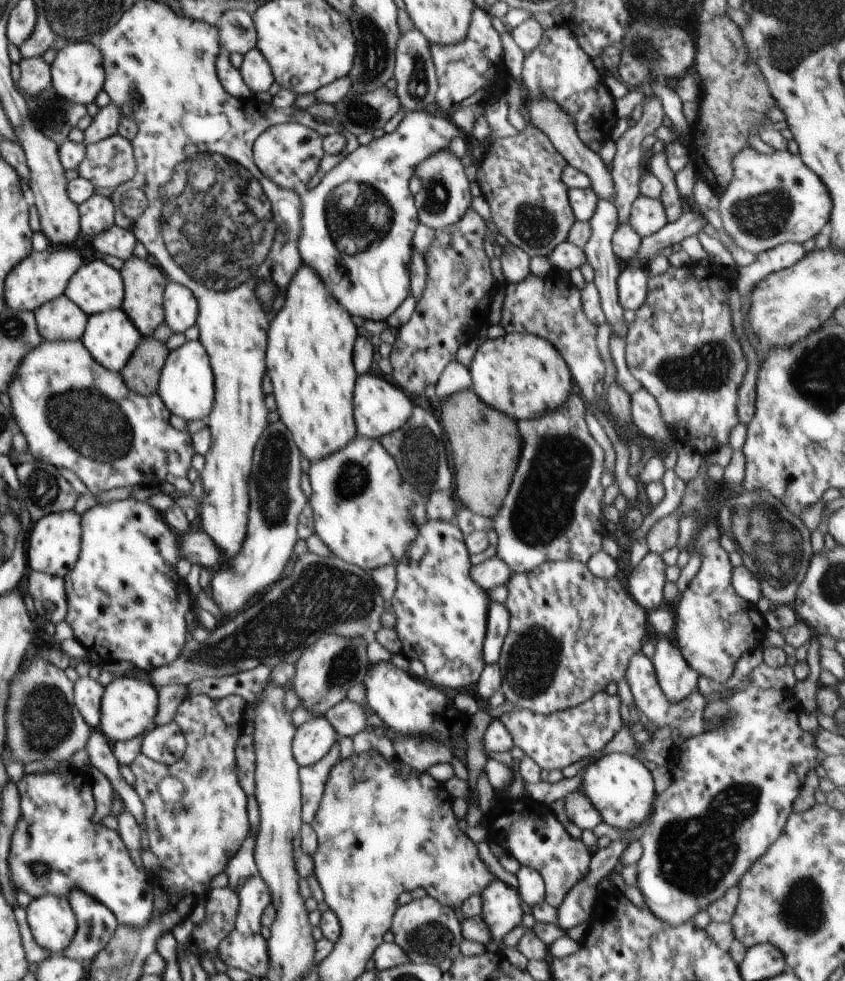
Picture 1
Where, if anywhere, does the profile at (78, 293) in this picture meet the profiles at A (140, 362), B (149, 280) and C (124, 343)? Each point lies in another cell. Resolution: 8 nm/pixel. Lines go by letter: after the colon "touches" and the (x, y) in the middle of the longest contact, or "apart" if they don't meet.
A: apart
B: touches (123, 287)
C: touches (104, 310)

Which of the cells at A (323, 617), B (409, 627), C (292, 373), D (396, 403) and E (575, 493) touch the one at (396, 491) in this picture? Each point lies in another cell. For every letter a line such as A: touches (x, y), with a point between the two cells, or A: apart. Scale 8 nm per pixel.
A: touches (349, 563)
B: touches (412, 542)
C: touches (335, 451)
D: touches (367, 436)
E: apart

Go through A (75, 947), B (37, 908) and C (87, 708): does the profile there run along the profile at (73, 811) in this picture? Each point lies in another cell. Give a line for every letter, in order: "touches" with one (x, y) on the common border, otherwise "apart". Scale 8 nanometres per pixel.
A: touches (96, 900)
B: touches (51, 894)
C: apart

